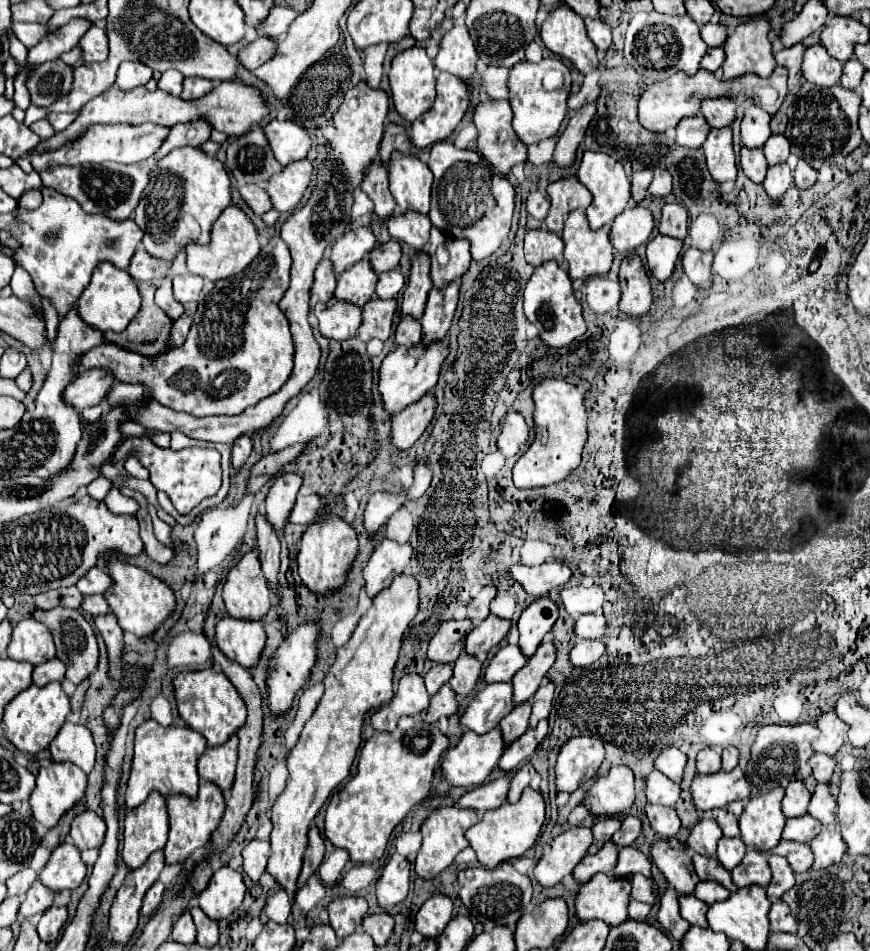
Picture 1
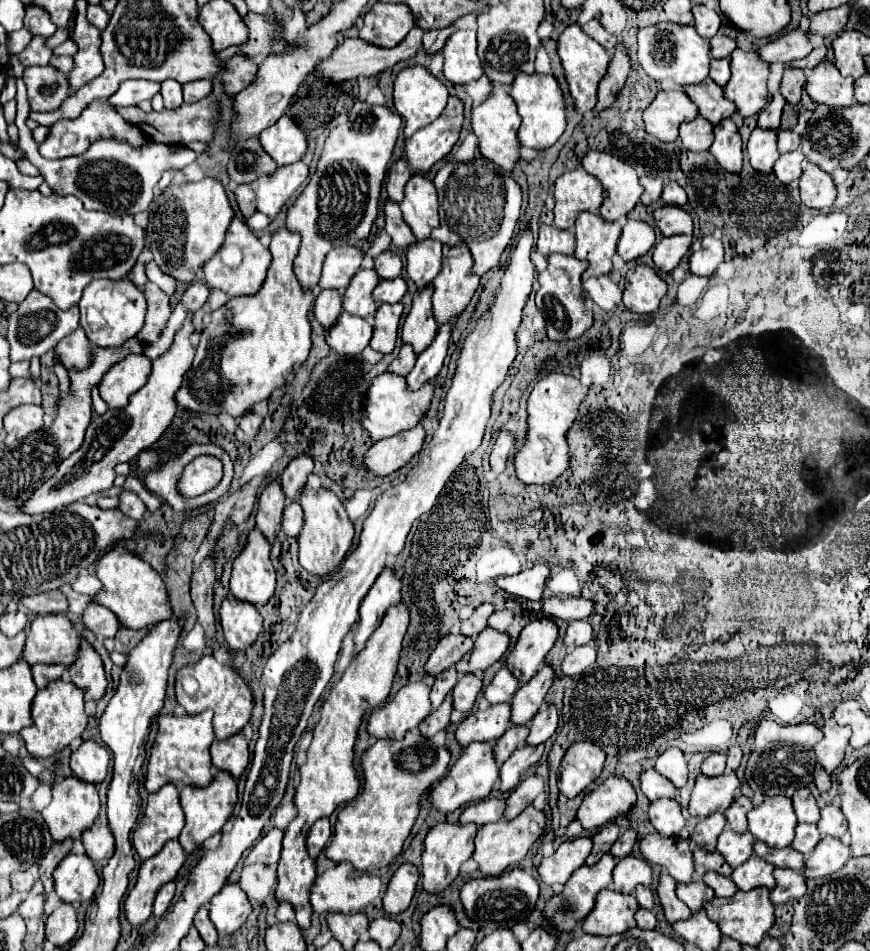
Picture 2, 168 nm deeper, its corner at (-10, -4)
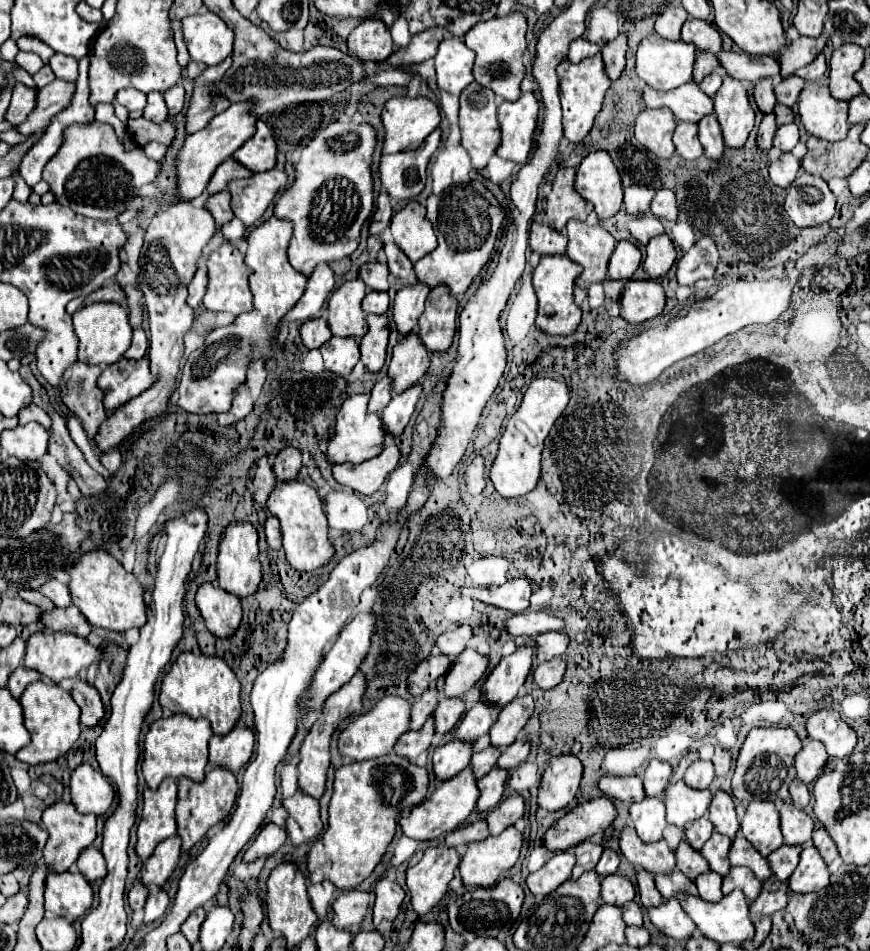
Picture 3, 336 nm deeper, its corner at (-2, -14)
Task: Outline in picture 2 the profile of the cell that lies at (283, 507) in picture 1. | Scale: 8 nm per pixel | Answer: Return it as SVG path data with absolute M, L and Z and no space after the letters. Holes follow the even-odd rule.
M308 453L296 455L286 465L286 469L280 475L280 481L282 481L282 489L288 499L296 499L300 495L300 489L304 489L306 477L310 473L312 473L312 457Z

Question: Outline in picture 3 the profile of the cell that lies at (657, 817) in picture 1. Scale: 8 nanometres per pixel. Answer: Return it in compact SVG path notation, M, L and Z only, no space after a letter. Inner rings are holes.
M646 797L640 803L630 805L630 819L636 827L638 837L644 843L656 843L662 839L666 823L666 809L664 803L656 797Z

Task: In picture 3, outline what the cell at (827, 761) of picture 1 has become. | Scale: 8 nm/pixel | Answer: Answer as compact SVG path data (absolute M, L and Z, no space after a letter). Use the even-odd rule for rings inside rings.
M794 779L792 787L790 787L790 795L794 799L794 803L798 807L806 807L808 801L810 801L810 791L808 791L808 785L806 783L800 783L800 779Z

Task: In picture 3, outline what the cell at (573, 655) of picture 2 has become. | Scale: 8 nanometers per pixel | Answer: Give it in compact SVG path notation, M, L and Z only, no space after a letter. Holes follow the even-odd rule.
M556 657L556 659L540 663L536 667L534 681L542 689L552 689L552 687L556 687L564 679L564 673L566 673L566 661L560 659L560 657Z

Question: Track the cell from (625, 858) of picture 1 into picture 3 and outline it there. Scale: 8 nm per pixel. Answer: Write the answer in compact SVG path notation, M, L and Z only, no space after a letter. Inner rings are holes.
M614 873L614 875L606 875L602 879L602 893L600 895L602 895L604 903L622 907L624 903L628 903L636 897L636 889L628 877Z

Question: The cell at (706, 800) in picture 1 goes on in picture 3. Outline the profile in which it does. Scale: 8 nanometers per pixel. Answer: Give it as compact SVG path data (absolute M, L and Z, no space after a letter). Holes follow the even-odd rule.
M682 781L672 783L666 789L666 821L684 827L686 823L704 817L708 813L710 803L710 789L692 789Z

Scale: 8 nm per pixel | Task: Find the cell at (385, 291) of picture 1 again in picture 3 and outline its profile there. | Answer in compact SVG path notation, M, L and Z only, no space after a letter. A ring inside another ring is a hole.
M368 291L366 297L362 299L362 309L364 313L376 313L382 315L390 307L390 297L384 291Z

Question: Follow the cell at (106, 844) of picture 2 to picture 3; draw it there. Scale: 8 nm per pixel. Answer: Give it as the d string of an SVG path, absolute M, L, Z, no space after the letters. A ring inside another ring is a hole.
M90 847L88 851L80 853L80 859L76 861L78 871L88 879L88 881L102 881L106 875L106 859L100 849Z

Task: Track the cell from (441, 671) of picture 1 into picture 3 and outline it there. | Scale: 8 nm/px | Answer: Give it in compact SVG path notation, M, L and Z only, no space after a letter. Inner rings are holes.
M430 687L428 691L424 691L424 693L412 703L412 723L410 723L412 729L420 729L420 727L426 723L426 719L428 719L428 717L432 715L432 711L436 709L438 697L440 697L438 689L436 689L436 687Z

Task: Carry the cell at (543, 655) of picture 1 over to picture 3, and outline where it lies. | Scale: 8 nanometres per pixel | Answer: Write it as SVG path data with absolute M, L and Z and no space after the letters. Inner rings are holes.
M532 695L516 697L508 705L504 705L498 715L498 721L490 729L492 745L508 747L518 737L518 733L524 729L524 725L528 723L532 711L534 711Z

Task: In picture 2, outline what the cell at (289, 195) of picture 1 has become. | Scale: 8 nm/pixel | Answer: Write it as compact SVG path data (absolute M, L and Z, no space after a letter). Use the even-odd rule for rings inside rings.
M302 161L278 167L272 175L256 179L256 209L268 217L276 217L292 193L306 181L308 165Z

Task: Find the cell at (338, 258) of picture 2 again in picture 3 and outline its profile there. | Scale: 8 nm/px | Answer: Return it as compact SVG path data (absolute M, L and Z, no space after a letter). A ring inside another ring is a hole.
M320 263L314 269L312 277L308 279L304 295L292 307L292 311L284 317L284 321L304 321L304 319L310 319L310 317L318 315L320 309L322 309L322 305L324 305L324 301L332 293L334 285L336 285L334 271L330 269L328 263Z

